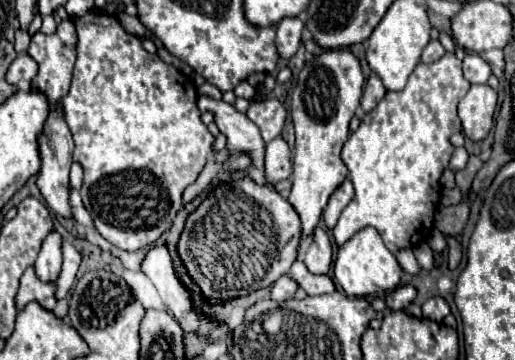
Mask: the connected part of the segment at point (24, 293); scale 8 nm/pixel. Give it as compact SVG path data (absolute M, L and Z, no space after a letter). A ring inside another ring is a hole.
M28 267L20 279L20 289L16 293L16 309L22 311L28 303L36 301L40 303L46 311L52 311L54 305L56 305L56 299L54 299L54 289L56 289L56 283L44 283L36 277L34 269Z

